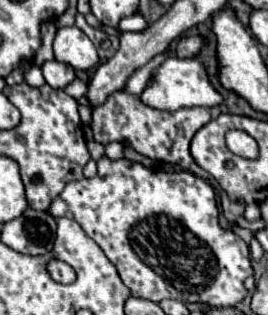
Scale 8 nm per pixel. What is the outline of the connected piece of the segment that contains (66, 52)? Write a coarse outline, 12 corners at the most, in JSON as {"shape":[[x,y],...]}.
{"shape":[[62,28],[54,56],[74,70],[90,70],[98,54],[78,28]]}

